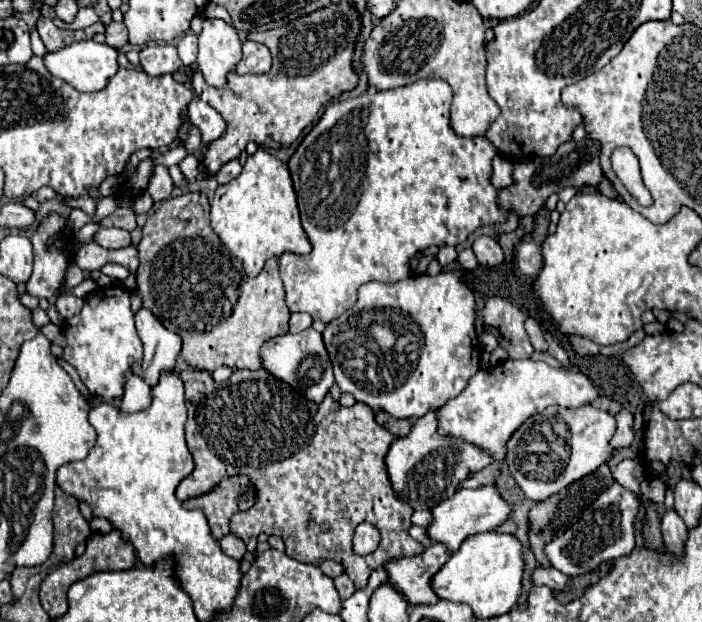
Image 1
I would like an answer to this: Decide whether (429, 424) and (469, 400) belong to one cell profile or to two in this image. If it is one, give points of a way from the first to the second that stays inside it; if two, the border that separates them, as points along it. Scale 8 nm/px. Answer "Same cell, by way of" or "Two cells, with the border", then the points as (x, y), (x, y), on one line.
Two cells, with the border (436, 411), (439, 417), (439, 432), (441, 434), (451, 435), (462, 441), (476, 444), (479, 448), (490, 452)

